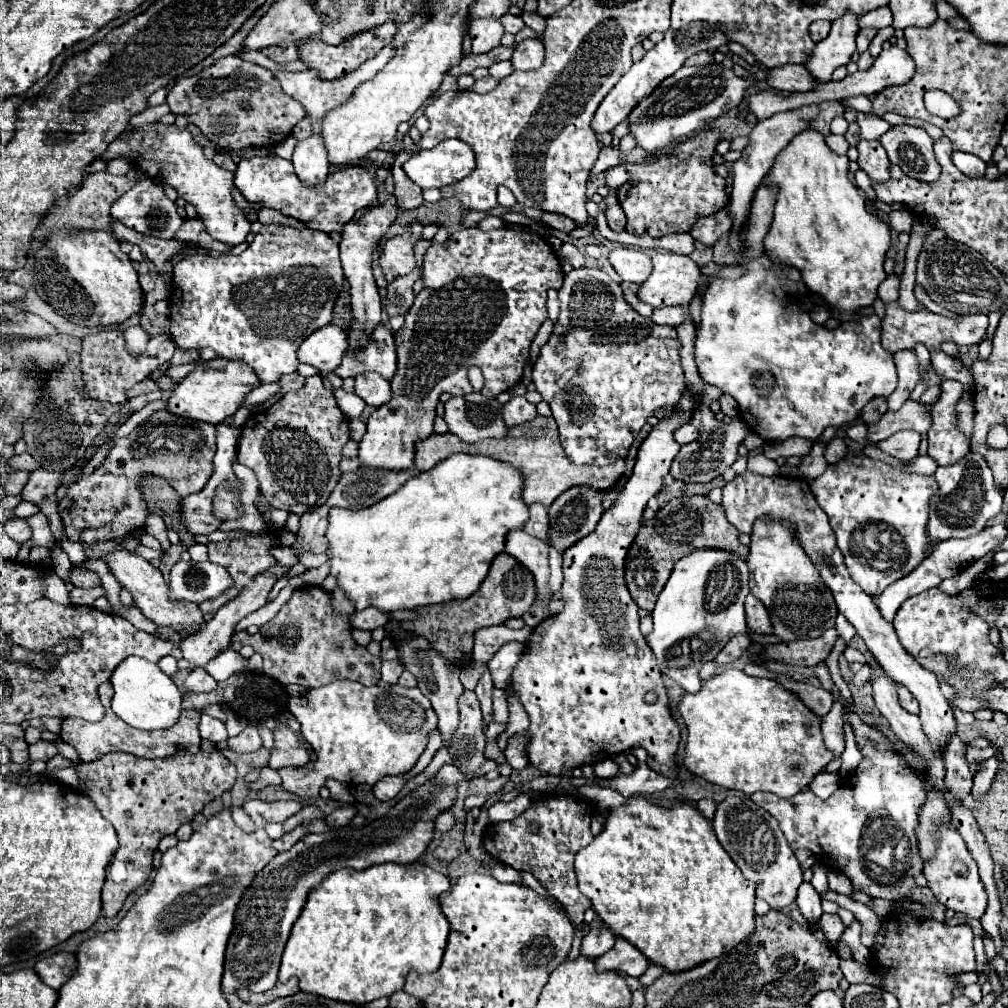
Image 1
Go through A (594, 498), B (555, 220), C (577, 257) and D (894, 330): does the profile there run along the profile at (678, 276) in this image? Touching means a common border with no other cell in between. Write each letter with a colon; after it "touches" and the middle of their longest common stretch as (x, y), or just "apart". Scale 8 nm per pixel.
A: apart
B: apart
C: apart
D: apart

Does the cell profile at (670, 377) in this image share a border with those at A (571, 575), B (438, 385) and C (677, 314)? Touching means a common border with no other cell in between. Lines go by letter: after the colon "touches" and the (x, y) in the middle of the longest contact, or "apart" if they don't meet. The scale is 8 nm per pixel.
A: touches (680, 396)
B: touches (563, 282)
C: touches (662, 324)

